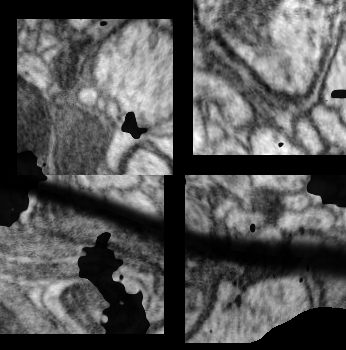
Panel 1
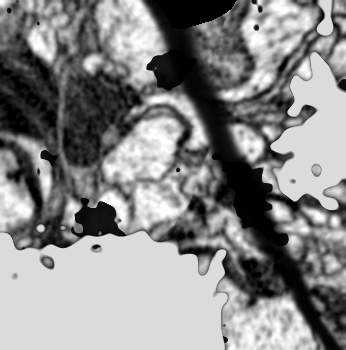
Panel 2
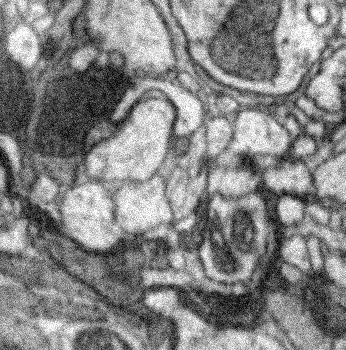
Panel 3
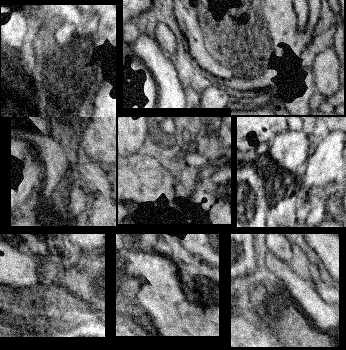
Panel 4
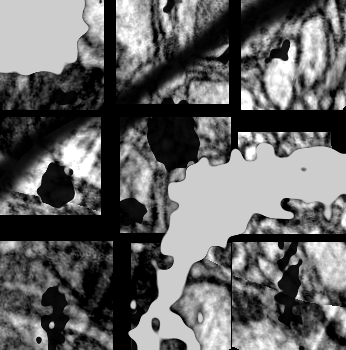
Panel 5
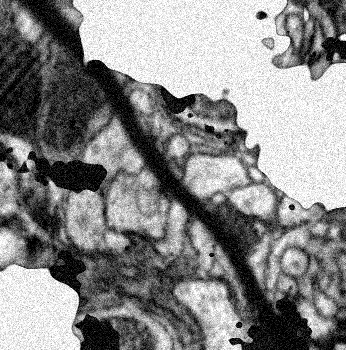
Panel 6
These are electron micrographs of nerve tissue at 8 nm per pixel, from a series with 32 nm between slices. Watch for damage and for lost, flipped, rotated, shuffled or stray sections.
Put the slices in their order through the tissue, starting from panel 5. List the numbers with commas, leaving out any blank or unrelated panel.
5, 4, 6, 2, 3, 1

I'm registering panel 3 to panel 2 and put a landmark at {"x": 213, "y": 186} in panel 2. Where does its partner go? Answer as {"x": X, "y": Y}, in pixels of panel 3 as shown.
{"x": 174, "y": 229}

